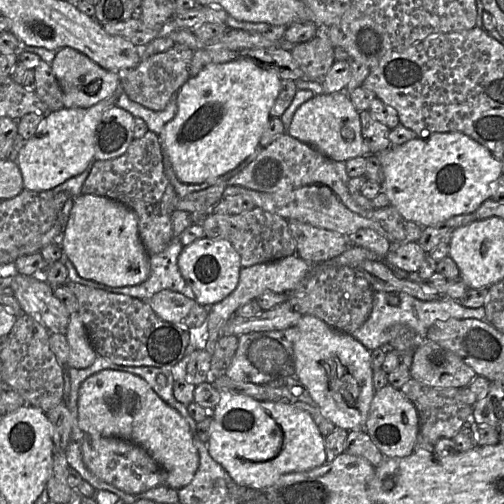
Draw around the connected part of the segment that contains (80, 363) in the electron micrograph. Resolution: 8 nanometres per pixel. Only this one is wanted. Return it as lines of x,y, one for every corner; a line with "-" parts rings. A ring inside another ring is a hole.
78,313
70,315
65,335
69,345
68,366
77,369
85,369
91,366
97,357
97,353
90,343

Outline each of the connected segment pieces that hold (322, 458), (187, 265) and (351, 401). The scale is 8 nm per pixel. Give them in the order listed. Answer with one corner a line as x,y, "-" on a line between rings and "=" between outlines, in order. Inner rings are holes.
219,391
220,400
210,413
210,456
230,474
240,486
264,490
283,475
313,469
327,462
324,438
313,418
306,411
287,404
259,401
252,397
=
207,237
197,239
182,249
178,267
183,279
192,289
194,299
204,307
222,301
236,289
242,268
241,257
228,240
=
311,315
302,316
296,328
295,377
307,388
323,415
336,427
364,430
375,394
371,351
352,335
334,329

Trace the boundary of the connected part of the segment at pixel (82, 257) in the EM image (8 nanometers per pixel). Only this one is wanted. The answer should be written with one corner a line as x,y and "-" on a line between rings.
82,193
74,199
64,227
62,250
78,274
86,280
110,287
135,286
147,280
149,255
139,237
135,212
104,196

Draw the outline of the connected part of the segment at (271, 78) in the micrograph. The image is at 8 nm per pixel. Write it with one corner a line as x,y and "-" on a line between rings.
239,57
227,63
208,64
196,76
190,77
178,92
178,106
174,118
163,127
159,134
159,142
161,147
164,147
178,180
185,184
201,184
206,182
208,179
225,175
238,167
249,156
257,154
261,149
259,146
261,135
266,129
271,118
271,108
280,92
281,80
282,79
277,75
276,72
265,69
257,65
250,58
246,57

